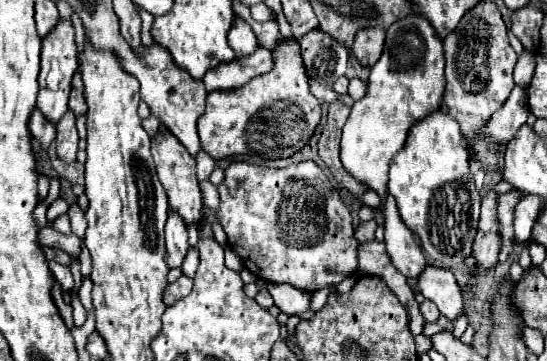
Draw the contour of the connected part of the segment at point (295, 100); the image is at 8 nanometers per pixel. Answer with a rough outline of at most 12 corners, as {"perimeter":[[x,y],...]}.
{"perimeter":[[295,37],[273,69],[211,91],[213,157],[291,157],[321,121]]}

